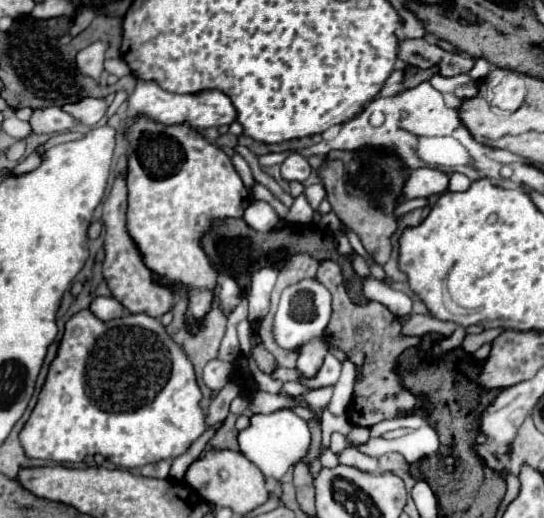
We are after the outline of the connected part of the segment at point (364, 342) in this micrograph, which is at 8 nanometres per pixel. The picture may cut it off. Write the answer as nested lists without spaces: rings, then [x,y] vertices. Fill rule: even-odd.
[[[321,261],[317,279],[331,291],[333,295],[333,317],[329,321],[325,339],[327,343],[345,351],[345,355],[357,365],[357,383],[355,383],[355,397],[349,409],[349,419],[353,425],[359,427],[373,427],[385,419],[395,419],[397,415],[423,415],[429,417],[429,401],[425,395],[415,395],[405,389],[401,377],[395,371],[399,355],[421,343],[419,337],[401,337],[399,319],[381,303],[365,303],[355,305],[345,287],[341,277],[341,267],[335,261]]]

